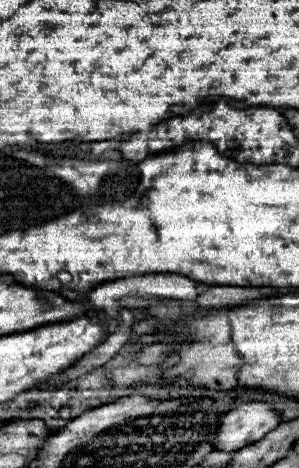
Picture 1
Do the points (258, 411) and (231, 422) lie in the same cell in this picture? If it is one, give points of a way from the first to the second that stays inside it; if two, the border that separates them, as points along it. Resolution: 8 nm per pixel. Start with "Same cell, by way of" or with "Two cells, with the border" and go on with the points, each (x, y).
Same cell, by way of (243, 415)

